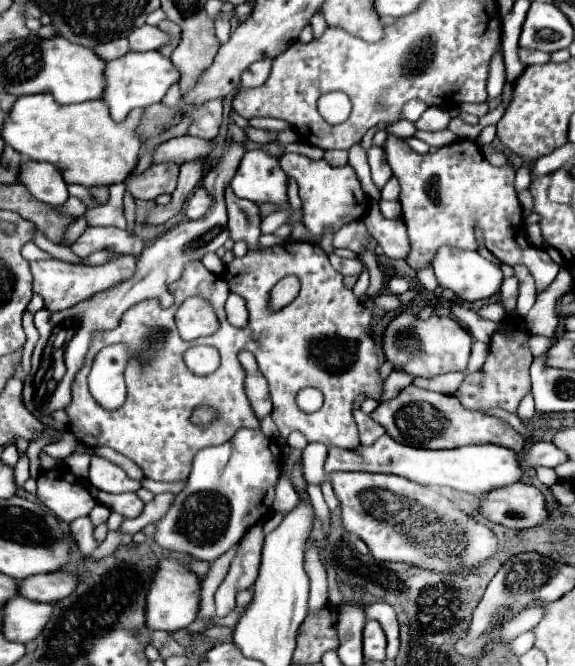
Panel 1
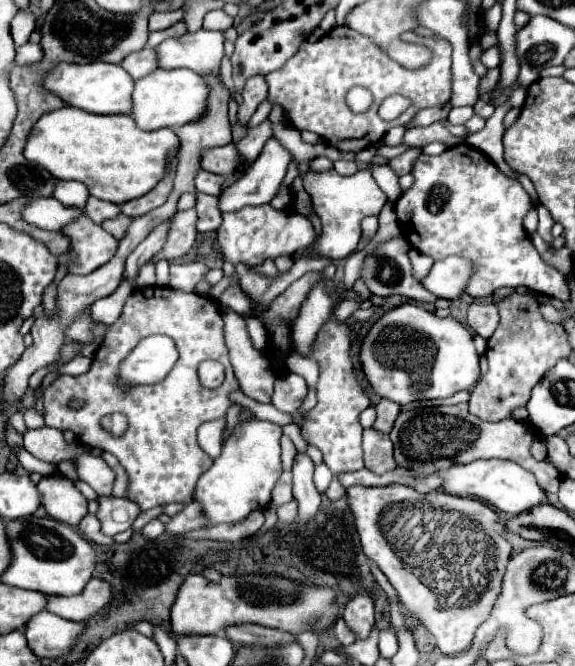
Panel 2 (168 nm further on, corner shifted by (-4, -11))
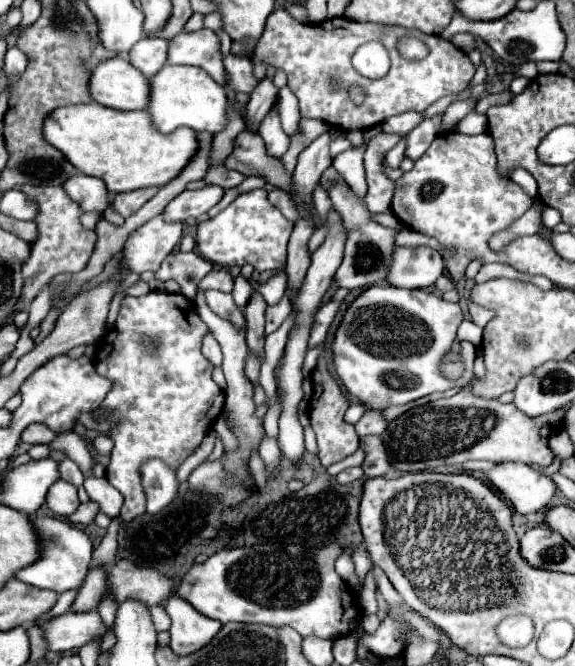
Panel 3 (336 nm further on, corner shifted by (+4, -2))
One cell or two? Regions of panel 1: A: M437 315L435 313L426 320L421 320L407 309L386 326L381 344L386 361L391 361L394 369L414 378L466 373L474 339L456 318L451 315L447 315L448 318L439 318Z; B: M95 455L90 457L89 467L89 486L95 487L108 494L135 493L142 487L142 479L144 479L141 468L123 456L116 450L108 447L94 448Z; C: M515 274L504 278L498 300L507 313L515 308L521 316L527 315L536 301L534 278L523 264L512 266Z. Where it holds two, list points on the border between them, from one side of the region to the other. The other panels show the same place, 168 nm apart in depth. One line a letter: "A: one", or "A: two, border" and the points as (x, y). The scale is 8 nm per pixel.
A: one
B: two, border (95, 455), (109, 459), (130, 477), (141, 480)
C: two, border (514, 274), (517, 281), (516, 307)

